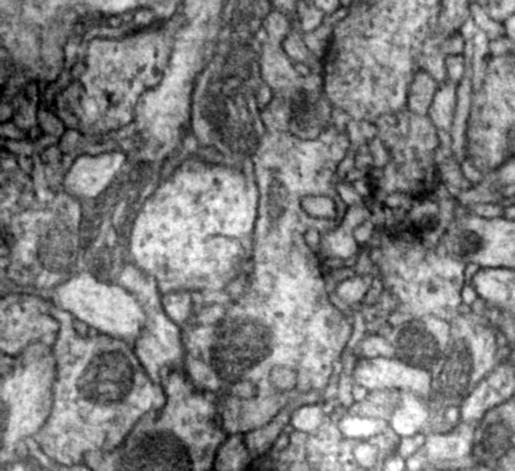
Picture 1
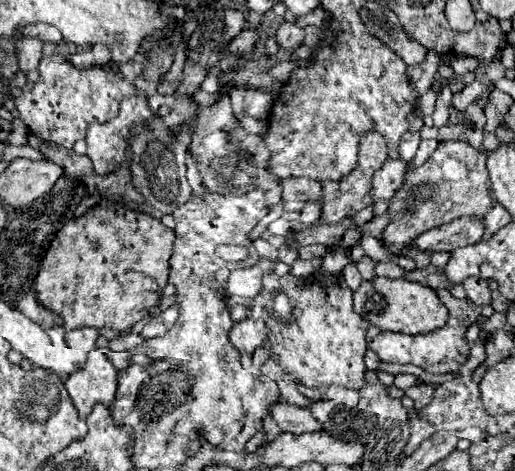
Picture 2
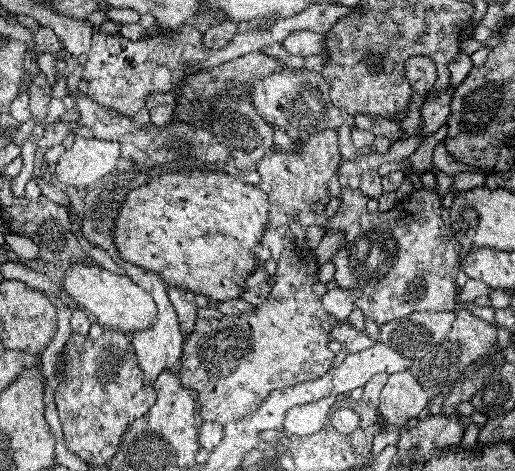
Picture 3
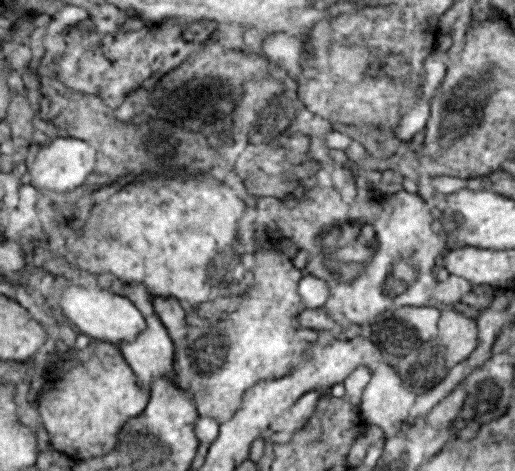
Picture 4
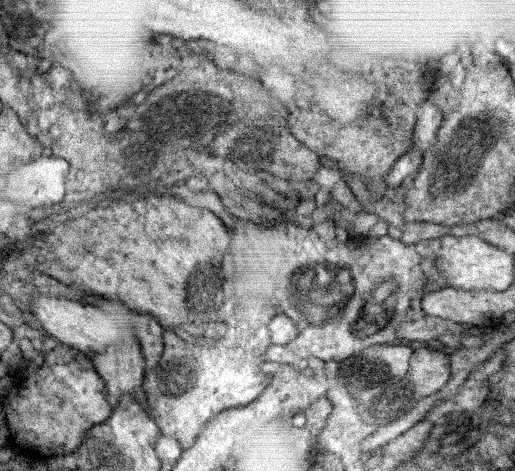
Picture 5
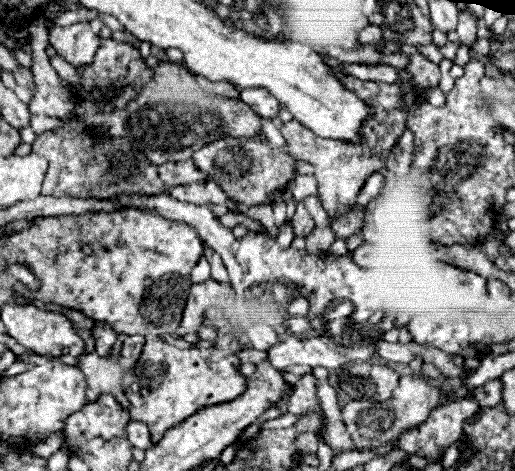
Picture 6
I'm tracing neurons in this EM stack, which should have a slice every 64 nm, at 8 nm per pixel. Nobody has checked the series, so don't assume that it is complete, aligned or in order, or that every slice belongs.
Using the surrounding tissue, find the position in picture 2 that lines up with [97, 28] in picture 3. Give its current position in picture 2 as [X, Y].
[45, 53]

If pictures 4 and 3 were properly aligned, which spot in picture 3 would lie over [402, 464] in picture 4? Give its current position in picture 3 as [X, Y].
[415, 460]

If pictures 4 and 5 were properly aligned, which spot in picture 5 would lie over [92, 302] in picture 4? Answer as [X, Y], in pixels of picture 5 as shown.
[61, 308]

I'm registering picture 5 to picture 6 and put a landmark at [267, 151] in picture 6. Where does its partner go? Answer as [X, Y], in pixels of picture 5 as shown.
[287, 144]

